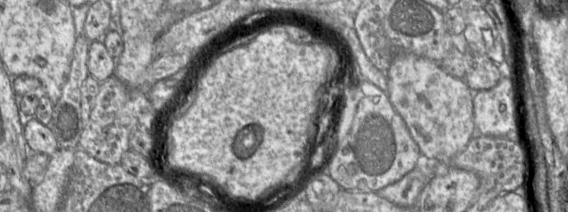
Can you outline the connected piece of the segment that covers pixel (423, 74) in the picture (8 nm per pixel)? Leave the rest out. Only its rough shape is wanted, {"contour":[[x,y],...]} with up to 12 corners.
{"contour":[[397,54],[389,99],[426,158],[477,134],[474,92],[439,63]]}

